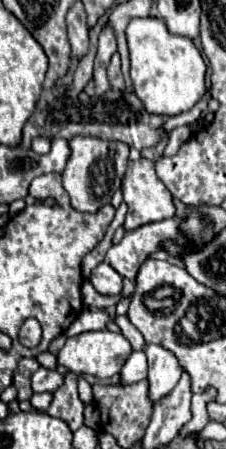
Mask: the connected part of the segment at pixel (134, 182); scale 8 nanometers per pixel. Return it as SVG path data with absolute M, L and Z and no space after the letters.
M147 158L129 162L123 178L123 200L129 206L123 224L125 230L175 216L173 196L157 178L155 162Z

